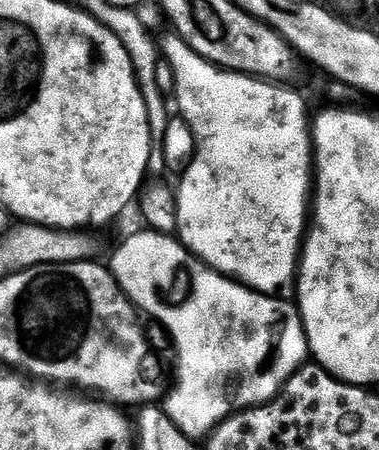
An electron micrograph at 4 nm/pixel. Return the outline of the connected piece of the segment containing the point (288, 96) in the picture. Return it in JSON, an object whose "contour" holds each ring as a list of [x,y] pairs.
{"contour":[[[171,32],[161,42],[162,57],[172,66],[175,74],[175,87],[173,97],[179,101],[178,113],[187,122],[188,128],[192,130],[195,137],[195,153],[186,163],[182,171],[183,179],[177,185],[177,201],[179,210],[175,213],[177,223],[177,237],[186,250],[191,251],[196,258],[200,258],[206,266],[216,270],[218,274],[225,274],[235,279],[250,290],[256,290],[259,294],[268,294],[271,298],[286,299],[294,295],[297,290],[297,271],[301,261],[301,251],[305,245],[305,231],[309,226],[309,203],[313,198],[313,130],[309,125],[309,114],[307,118],[307,106],[299,94],[294,94],[291,88],[283,84],[276,84],[271,80],[254,77],[250,74],[241,74],[233,70],[224,70],[223,67],[202,58],[184,38]]]}

